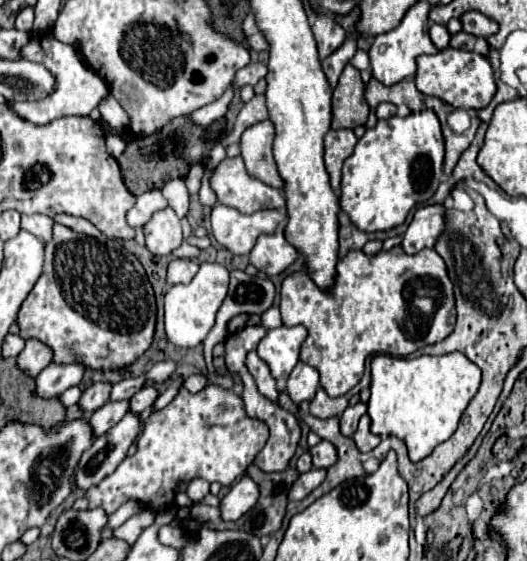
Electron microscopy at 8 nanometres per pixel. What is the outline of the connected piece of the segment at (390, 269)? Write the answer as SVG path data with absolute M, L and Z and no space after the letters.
M403 247L367 255L361 249L351 249L339 263L331 289L321 289L311 279L307 269L285 277L281 287L283 325L303 325L309 335L301 345L301 361L315 367L321 375L321 387L331 397L345 395L353 389L365 371L365 359L375 353L411 355L421 347L435 345L451 335L455 327L455 293L447 275L447 267L435 249L423 249L407 255Z

